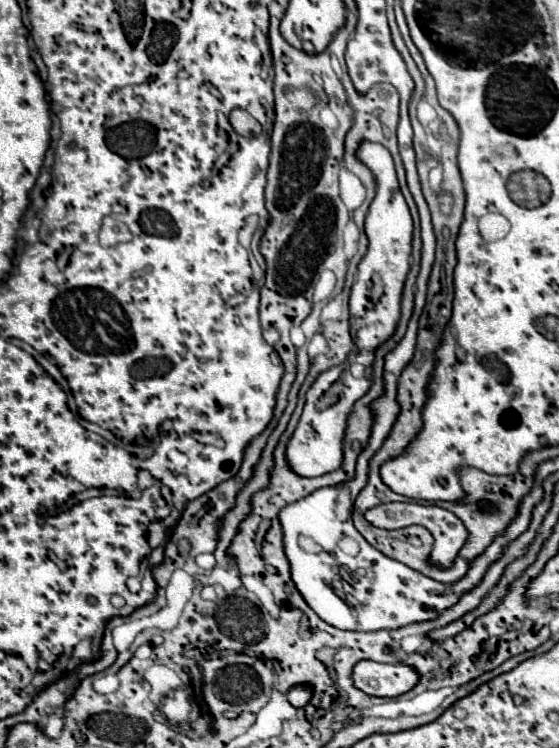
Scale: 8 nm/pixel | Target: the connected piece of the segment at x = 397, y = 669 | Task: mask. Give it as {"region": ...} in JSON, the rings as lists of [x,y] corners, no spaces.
{"region":[[[360,661],[354,665],[352,681],[354,687],[366,695],[398,697],[418,685],[420,673],[408,663],[384,665],[376,661]]]}

